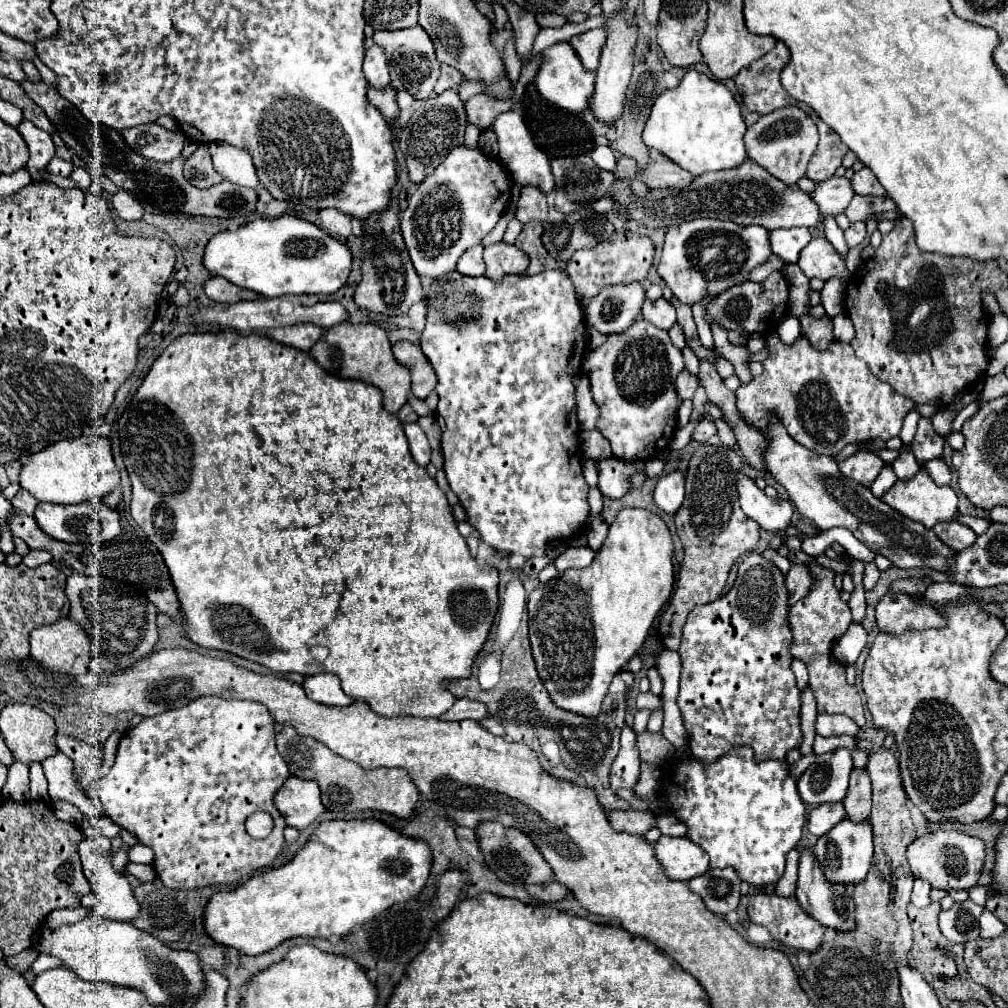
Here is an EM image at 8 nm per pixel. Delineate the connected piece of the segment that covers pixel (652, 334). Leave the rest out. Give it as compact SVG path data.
M638 319L624 333L608 335L606 343L588 351L582 369L590 377L592 399L600 409L598 431L610 441L618 459L652 459L670 445L680 407L674 381L684 369L684 359L664 329Z

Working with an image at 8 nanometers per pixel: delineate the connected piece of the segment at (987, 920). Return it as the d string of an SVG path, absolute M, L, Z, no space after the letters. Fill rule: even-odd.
M984 909L984 913L980 915L980 937L982 939L992 939L992 937L1000 935L1004 929L1006 927L998 921L998 917L994 917L994 913Z

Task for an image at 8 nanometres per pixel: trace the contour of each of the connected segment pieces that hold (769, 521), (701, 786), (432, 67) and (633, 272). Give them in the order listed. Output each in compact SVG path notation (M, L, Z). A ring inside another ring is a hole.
M740 473L736 477L736 489L742 511L754 519L766 531L784 531L790 525L794 505L788 499L770 499L756 483Z
M748 745L732 747L708 767L696 757L672 757L668 761L668 767L662 767L660 793L666 797L672 815L686 825L686 837L710 855L710 867L732 867L736 869L740 881L746 881L754 887L776 885L780 881L786 855L798 845L802 837L802 827L806 823L806 807L800 801L796 779L790 775L790 765L772 759L756 761Z
M420 25L410 27L410 29L400 29L396 33L376 31L374 33L374 43L384 49L388 69L390 69L390 77L392 77L392 87L412 93L412 97L416 101L424 101L432 95L432 89L434 89L434 85L438 81L438 75L440 75L440 63L434 55L432 39L428 37L428 33Z
M618 229L612 233L612 237L608 237L608 241L596 245L596 249L576 251L568 263L566 273L574 283L576 299L584 307L592 297L596 297L596 293L600 293L600 289L604 289L604 285L628 285L634 281L640 283L646 281L652 257L654 257L654 245L648 237Z

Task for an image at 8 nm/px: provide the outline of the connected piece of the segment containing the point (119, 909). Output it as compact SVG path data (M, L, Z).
M98 835L98 837L86 837L80 845L78 845L78 853L82 857L82 869L84 869L84 875L88 877L88 882L91 887L91 891L96 893L97 903L92 907L92 911L104 915L104 917L110 917L110 919L116 919L116 921L132 921L138 911L140 911L140 905L130 889L130 883L126 879L126 875L118 873L114 867L112 867L112 861L110 861L110 839L104 837L104 835Z

